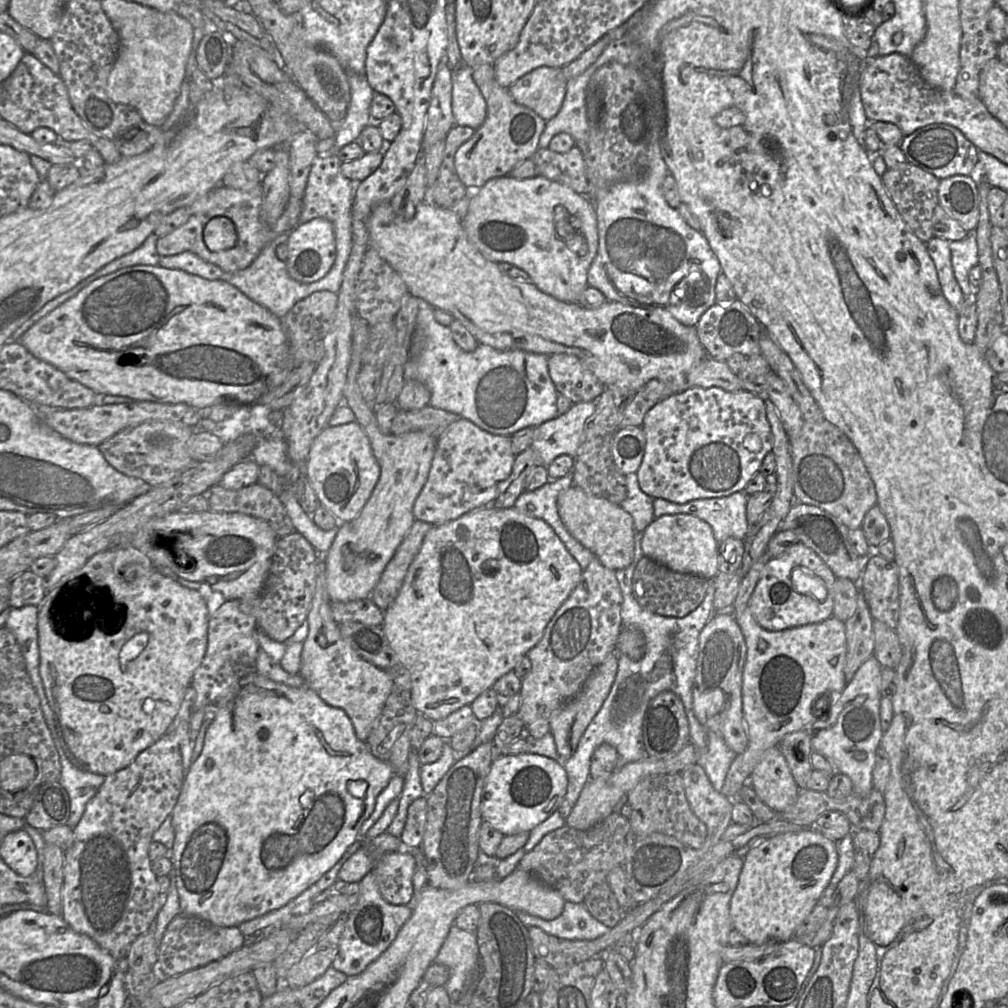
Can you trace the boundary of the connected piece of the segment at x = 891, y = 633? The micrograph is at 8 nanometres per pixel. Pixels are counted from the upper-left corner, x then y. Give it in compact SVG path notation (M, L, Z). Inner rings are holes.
M873 619L873 631L873 655L882 667L895 669L902 658L902 647L896 631L876 619Z

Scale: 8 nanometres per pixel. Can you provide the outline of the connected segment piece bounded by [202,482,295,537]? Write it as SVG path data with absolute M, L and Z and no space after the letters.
M256 483L228 490L219 484L203 494L213 512L237 512L264 520L277 537L294 532L294 526L281 500L270 489Z

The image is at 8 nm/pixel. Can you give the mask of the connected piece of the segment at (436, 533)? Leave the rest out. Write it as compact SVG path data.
M488 505L485 507L474 509L455 520L434 525L426 534L418 554L410 564L403 585L397 597L395 598L394 602L390 605L390 607L384 611L384 621L382 624L382 629L387 637L390 647L395 652L399 662L409 671L411 681L411 701L416 711L423 713L431 721L443 719L447 717L450 713L461 708L462 706L472 704L472 702L481 693L491 688L500 677L502 677L503 675L507 674L510 671L514 671L516 664L521 660L521 658L523 656L526 656L529 650L532 649L541 640L544 631L546 629L546 626L548 625L553 615L556 613L556 611L561 607L564 601L570 596L570 594L578 585L582 576L582 572L583 570L581 569L579 563L569 553L563 542L545 521L537 518L528 517L520 513L514 507L507 509L499 509L495 508L492 505Z

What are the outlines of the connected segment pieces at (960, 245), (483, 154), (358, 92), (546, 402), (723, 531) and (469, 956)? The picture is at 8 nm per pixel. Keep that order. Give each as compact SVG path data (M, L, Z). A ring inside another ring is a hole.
M973 233L958 241L949 242L954 276L965 297L972 297L975 290L969 283L969 271L978 264L978 246Z
M493 65L474 67L472 76L486 101L487 114L483 124L457 149L454 157L456 172L468 187L468 194L473 194L490 179L509 175L519 163L531 158L539 147L540 135L546 125L546 120L518 104L508 88L499 85Z
M346 70L346 74L350 85L350 102L346 117L335 136L335 155L343 146L358 141L362 130L370 123L370 107L375 93L365 75L352 70Z
M419 299L416 327L414 330L414 343L415 343L414 353L417 354L418 359L411 359L411 360L409 359L408 362L405 364L404 382L406 380L417 380L423 383L431 393L429 405L431 405L432 407L455 413L459 415L460 418L465 418L471 421L476 426L478 426L479 428L488 433L502 436L512 436L519 430L525 429L527 427L537 427L540 424L548 420L554 419L558 416L558 409L557 409L558 392L548 372L547 355L527 352L518 349L501 351L484 344L478 344L477 348L473 352L465 352L454 341L449 327L441 325L436 321L434 317L434 307L423 299Z
M745 491L725 497L696 499L685 504L655 498L654 517L656 519L663 515L693 515L711 526L718 544L728 537L744 540L750 530L746 517L747 500Z
M453 925L434 962L449 968L449 979L444 988L450 1000L458 1002L466 981L470 983L473 973L481 971L476 931L464 931Z

